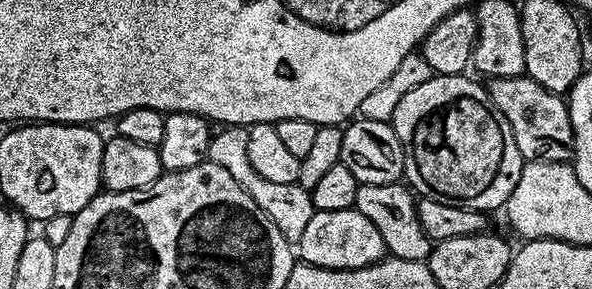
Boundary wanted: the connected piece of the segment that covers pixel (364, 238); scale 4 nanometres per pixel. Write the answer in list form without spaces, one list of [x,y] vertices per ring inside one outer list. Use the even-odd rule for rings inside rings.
[[[355,207],[327,212],[314,211],[296,245],[296,252],[301,263],[328,270],[356,270],[372,266],[387,255],[380,230],[376,230],[376,226],[372,226],[372,222],[368,222],[368,218],[364,218],[364,214],[360,214]]]

